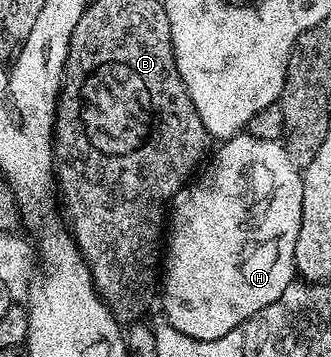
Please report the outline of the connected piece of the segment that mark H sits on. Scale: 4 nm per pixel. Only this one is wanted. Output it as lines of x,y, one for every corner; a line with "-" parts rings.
248,134
232,136
224,141
221,148
208,161
209,169
200,173
201,180
194,179
192,183
177,191
171,201
171,227
167,232
167,255
163,260
163,296
165,292
165,312
168,323
175,326
183,334
196,340
214,340
223,338
223,334
238,331
245,321
250,320
255,313
263,310
263,306
271,306
287,290
287,286
295,280
296,239
299,238
300,222
303,218
303,186
302,169
293,163
287,154
284,143
272,140
263,142

